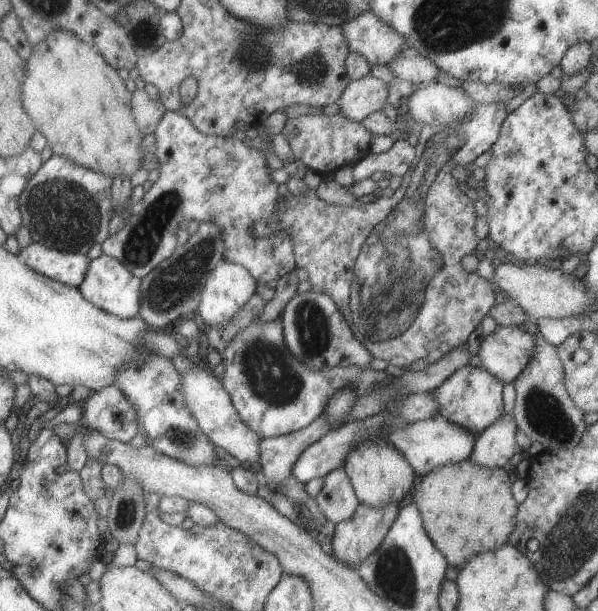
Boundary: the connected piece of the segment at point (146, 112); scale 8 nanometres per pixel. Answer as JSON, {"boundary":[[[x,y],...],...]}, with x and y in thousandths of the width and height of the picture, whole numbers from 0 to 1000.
{"boundary":[[[241,146],[219,151],[217,178],[231,214],[241,221],[256,218],[278,182],[266,162],[254,164]]]}

